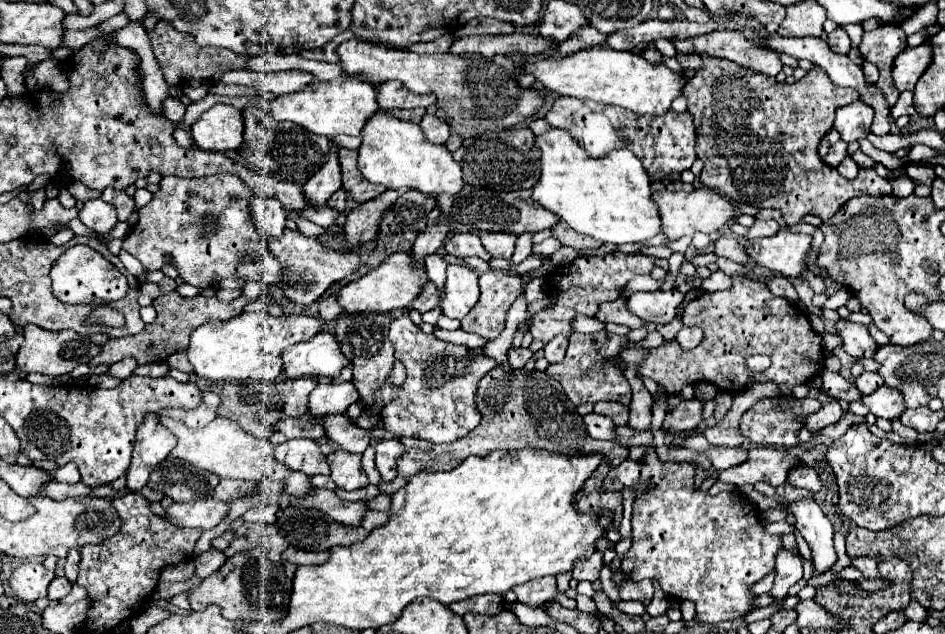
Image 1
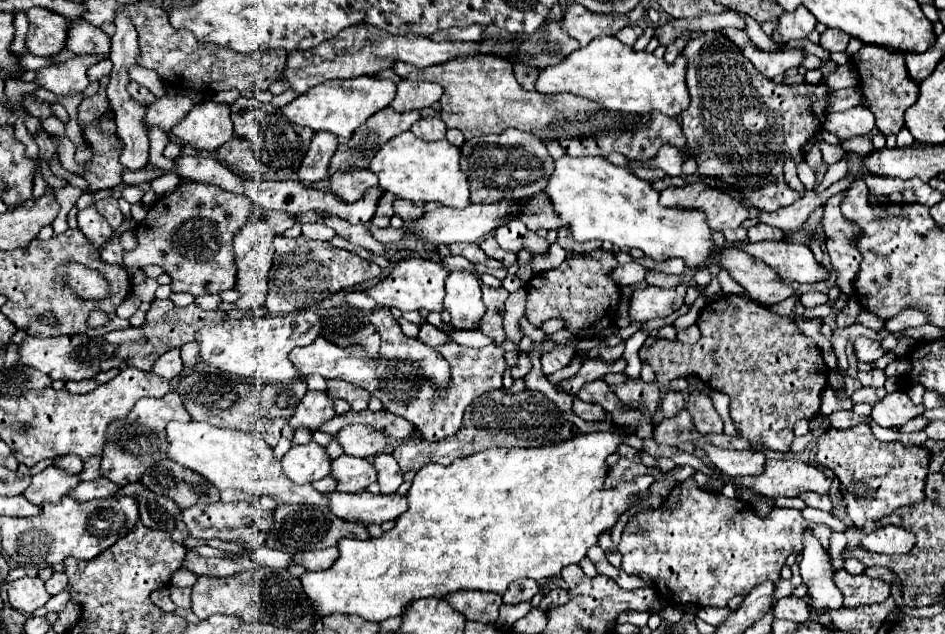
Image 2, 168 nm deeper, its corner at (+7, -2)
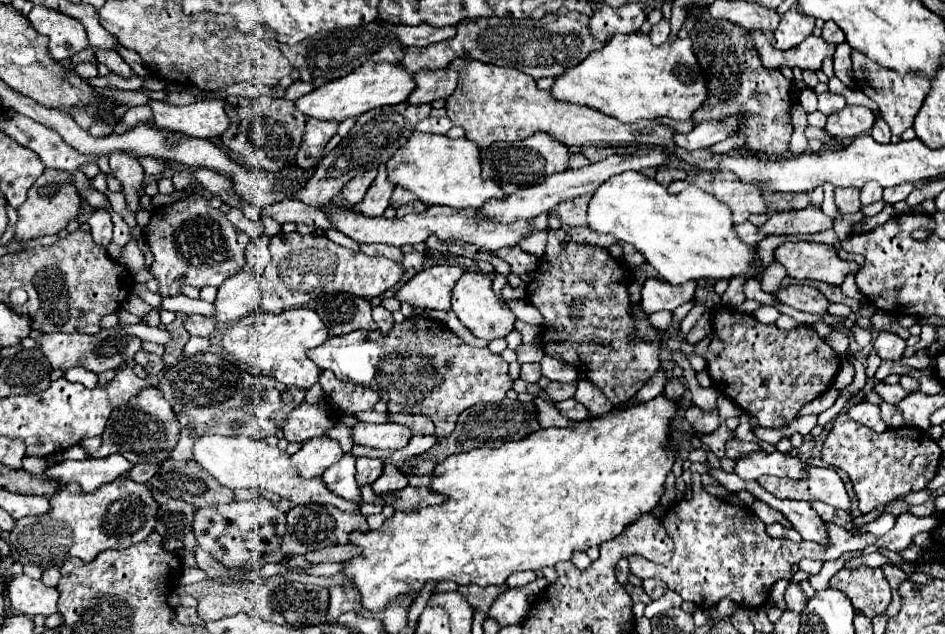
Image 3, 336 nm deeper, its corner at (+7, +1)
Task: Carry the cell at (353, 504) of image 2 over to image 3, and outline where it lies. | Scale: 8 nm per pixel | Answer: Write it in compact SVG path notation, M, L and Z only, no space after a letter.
M404 487L402 491L396 491L394 495L382 495L380 497L386 507L392 507L394 511L416 511L422 507L438 505L446 497L436 495L430 491L430 487Z

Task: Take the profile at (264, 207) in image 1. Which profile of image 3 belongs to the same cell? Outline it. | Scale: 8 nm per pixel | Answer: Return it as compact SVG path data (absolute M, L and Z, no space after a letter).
M240 269L236 275L232 275L220 285L218 297L214 301L216 305L214 319L218 323L238 321L240 317L260 309L260 299L262 291L256 273L250 269Z

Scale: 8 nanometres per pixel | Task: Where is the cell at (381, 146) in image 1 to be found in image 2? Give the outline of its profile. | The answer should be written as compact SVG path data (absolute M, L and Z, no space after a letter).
M410 130L384 144L370 160L370 170L378 176L380 186L386 192L396 194L412 202L440 202L450 208L466 208L468 200L468 176L460 170L460 148L448 140L428 142L416 138Z

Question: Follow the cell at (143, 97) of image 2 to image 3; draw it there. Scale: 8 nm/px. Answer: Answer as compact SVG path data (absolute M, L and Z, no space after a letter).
M88 45L88 49L92 49L94 53L96 53L96 59L98 59L98 63L104 63L104 65L108 65L110 69L112 69L112 73L116 73L116 75L120 75L120 77L124 77L124 79L130 79L130 77L134 77L134 71L130 69L130 65L116 53L116 51L106 51L106 49L98 49L98 47L92 47L92 45Z

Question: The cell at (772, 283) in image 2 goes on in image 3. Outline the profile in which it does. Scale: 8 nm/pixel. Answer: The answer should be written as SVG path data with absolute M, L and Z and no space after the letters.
M788 285L788 287L778 289L774 295L778 301L798 311L826 315L826 309L828 309L828 299L812 285Z

